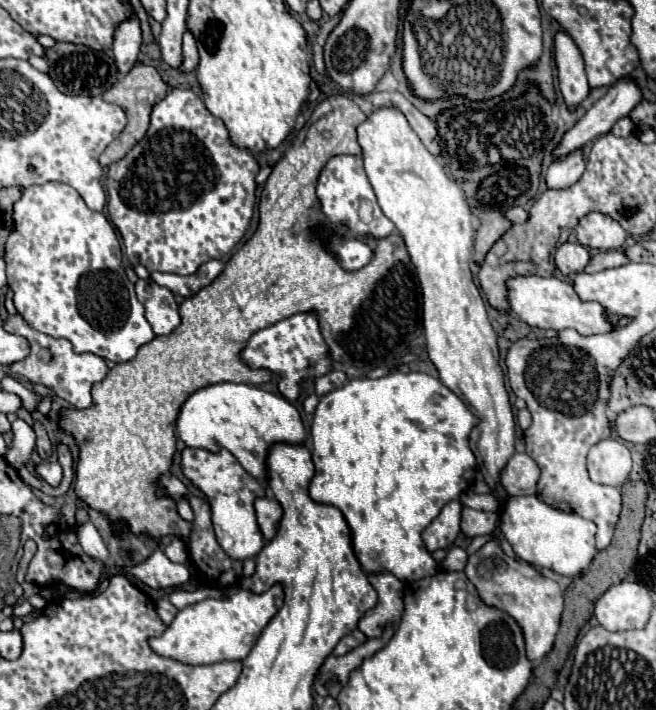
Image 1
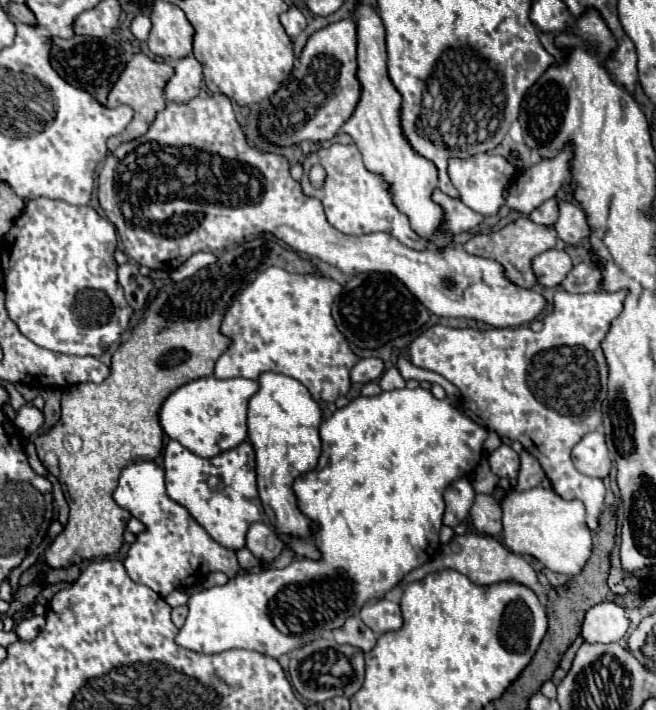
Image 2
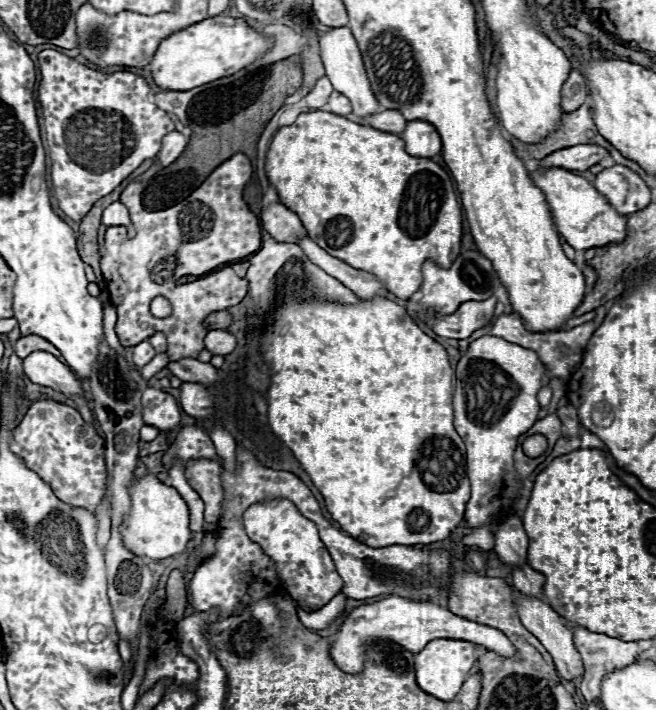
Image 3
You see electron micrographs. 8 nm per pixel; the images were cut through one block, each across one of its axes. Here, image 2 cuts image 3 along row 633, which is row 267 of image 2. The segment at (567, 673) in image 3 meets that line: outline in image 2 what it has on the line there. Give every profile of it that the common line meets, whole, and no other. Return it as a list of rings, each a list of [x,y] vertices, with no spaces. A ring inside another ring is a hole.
[[[546,250],[532,260],[532,272],[540,286],[558,286],[566,274],[572,270],[572,260],[564,250]]]

